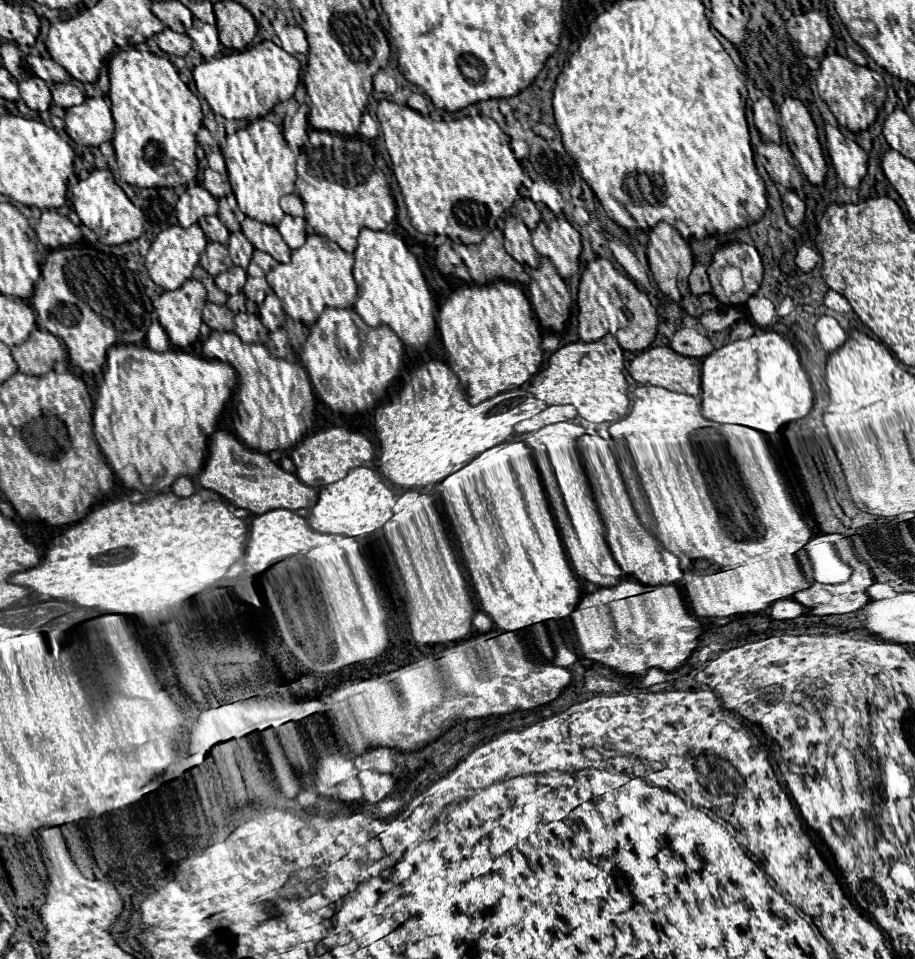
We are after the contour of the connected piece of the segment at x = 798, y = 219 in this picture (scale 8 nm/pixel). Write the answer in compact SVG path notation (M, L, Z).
M789 190L783 196L783 210L785 210L789 226L797 228L803 222L803 216L805 216L805 202L793 190Z

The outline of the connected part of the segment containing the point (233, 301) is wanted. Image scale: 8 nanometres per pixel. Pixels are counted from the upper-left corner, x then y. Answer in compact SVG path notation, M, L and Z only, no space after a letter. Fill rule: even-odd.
M243 292L235 294L235 296L229 296L227 306L229 306L235 314L239 312L246 312L246 297Z

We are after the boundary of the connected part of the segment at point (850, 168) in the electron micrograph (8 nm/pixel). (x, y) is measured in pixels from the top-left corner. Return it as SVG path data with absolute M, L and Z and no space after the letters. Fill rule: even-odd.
M827 124L825 132L827 132L827 150L837 176L845 186L857 188L867 172L867 154L861 150L857 142L845 138L839 132L839 128Z

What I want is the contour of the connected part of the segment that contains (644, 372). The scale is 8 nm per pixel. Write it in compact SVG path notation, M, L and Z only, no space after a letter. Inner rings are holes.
M669 346L643 350L627 370L641 384L655 384L689 396L701 394L701 358L681 356Z

